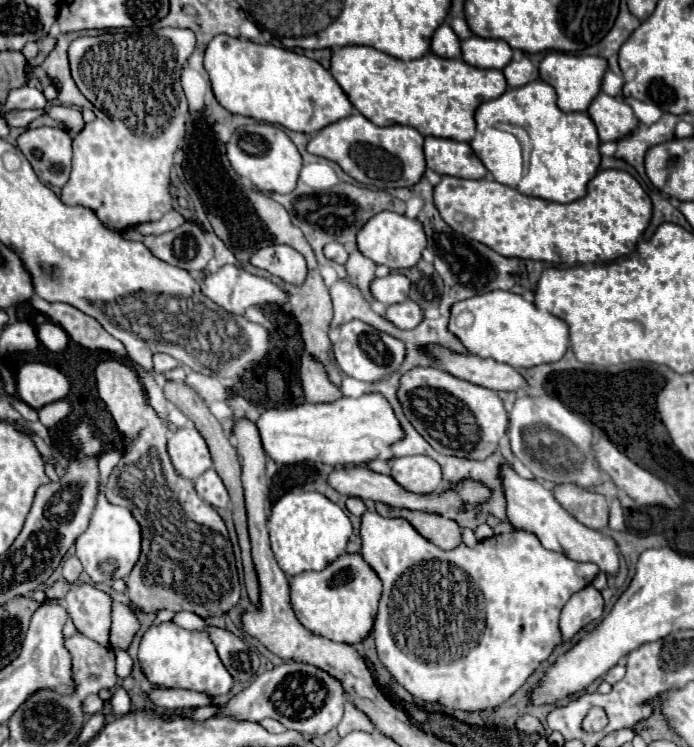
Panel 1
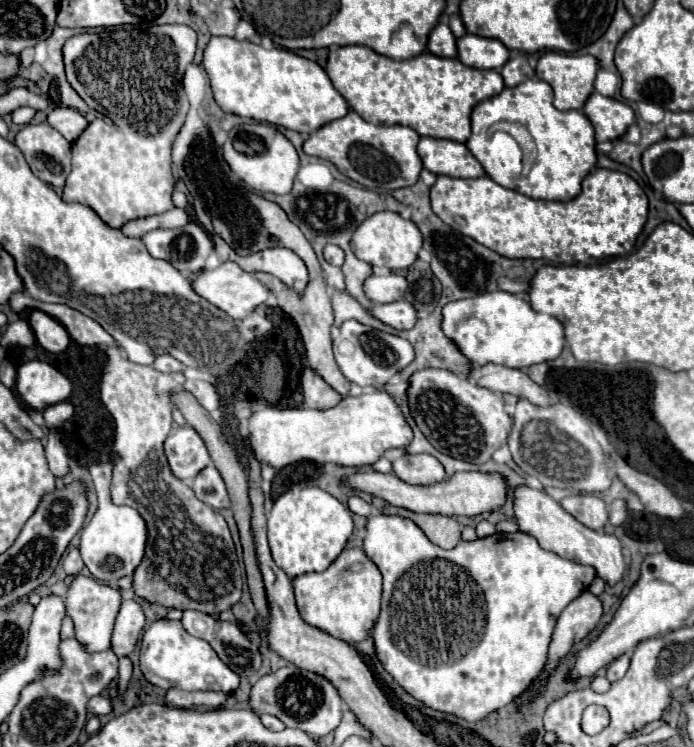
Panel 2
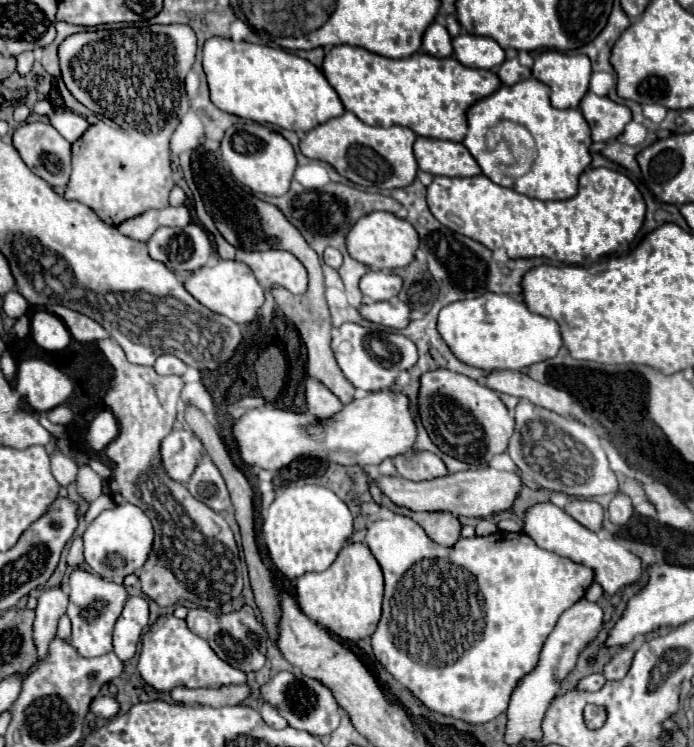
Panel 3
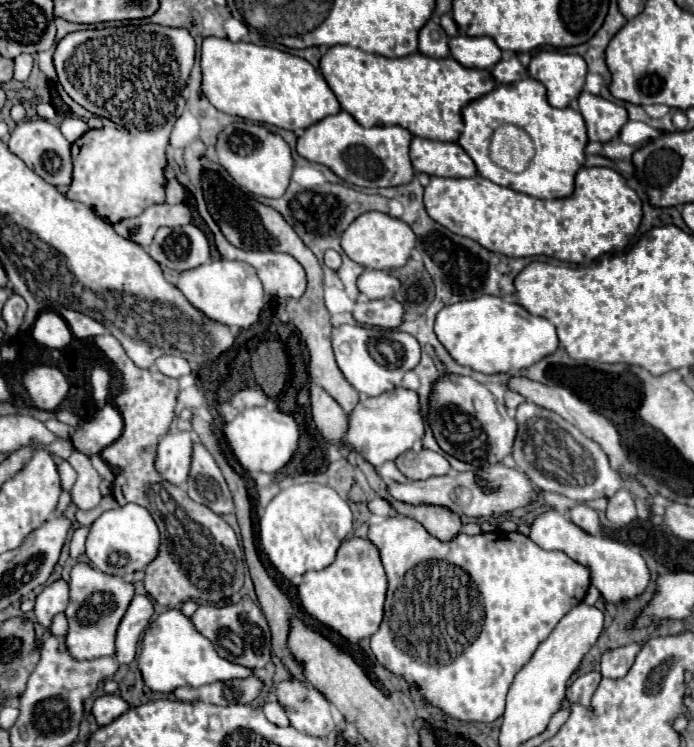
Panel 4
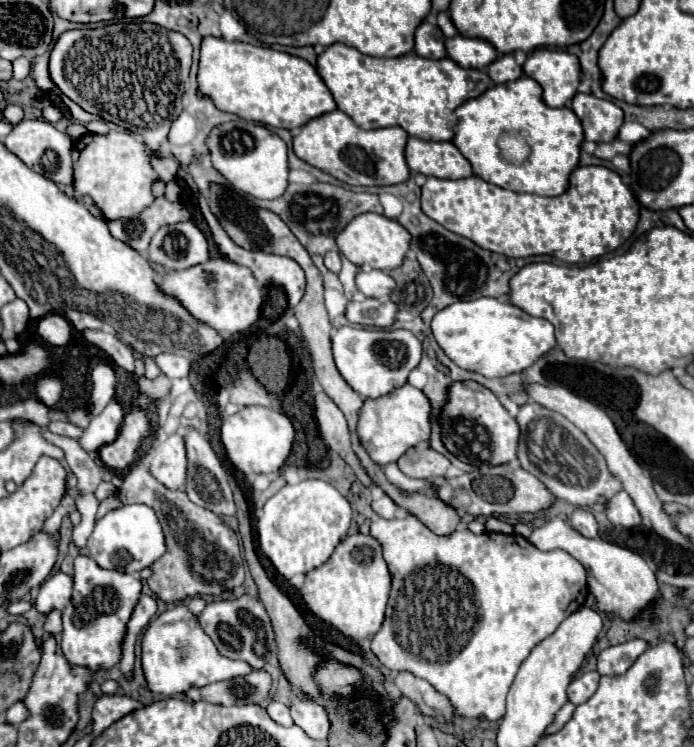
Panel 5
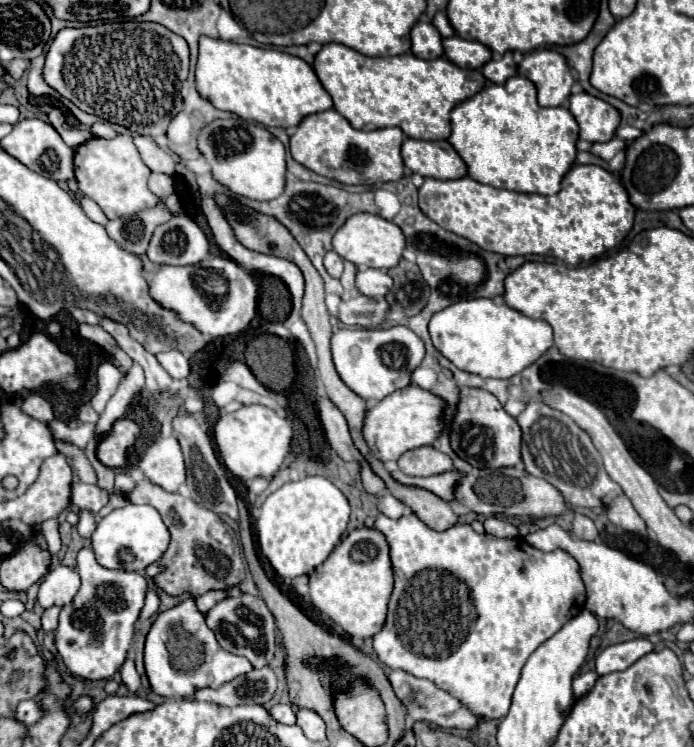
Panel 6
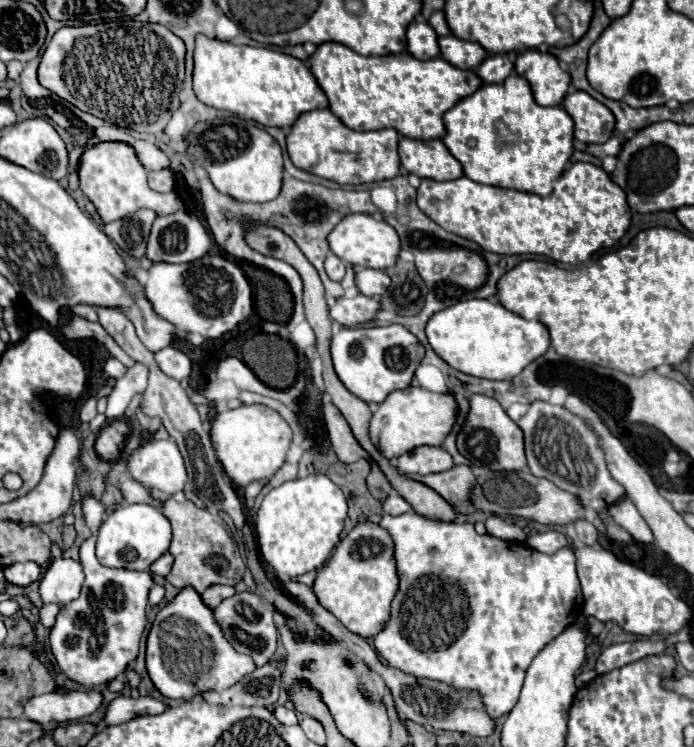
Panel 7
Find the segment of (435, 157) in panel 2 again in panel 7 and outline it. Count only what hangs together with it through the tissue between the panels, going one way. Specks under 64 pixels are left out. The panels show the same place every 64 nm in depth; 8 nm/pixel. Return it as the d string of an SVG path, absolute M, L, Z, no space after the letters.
M400 138L400 160L402 166L420 178L432 180L456 180L460 178L462 164L450 154L442 140L412 140Z

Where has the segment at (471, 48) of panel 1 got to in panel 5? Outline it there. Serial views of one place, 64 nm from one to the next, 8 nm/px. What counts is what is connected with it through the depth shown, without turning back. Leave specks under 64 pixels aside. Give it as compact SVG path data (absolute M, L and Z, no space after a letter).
M454 36L446 40L446 50L456 64L462 68L486 68L492 64L492 60L498 58L496 48L482 38L466 38L466 36Z

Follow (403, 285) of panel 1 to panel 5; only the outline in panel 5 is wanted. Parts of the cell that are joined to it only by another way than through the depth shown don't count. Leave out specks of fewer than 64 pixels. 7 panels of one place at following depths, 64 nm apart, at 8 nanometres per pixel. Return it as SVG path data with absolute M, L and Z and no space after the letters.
M368 270L368 272L358 272L356 286L368 298L382 298L396 288L396 282L390 274L382 270Z

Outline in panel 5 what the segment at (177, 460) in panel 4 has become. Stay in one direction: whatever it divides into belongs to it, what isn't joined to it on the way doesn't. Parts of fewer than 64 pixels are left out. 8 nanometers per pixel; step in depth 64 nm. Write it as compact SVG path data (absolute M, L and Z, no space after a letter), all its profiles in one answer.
M170 434L156 446L150 460L150 472L166 488L178 490L186 482L186 448L182 434Z

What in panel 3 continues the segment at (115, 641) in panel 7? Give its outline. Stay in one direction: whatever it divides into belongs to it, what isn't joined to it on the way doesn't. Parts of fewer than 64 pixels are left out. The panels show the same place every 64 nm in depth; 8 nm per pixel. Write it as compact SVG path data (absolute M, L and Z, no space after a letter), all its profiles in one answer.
M82 568L72 570L70 594L68 594L68 612L66 614L72 620L70 644L78 650L78 654L90 658L90 656L102 656L106 652L112 652L114 622L118 620L126 598L128 598L126 588L122 584L114 584L112 580L106 580L98 574L86 572Z

